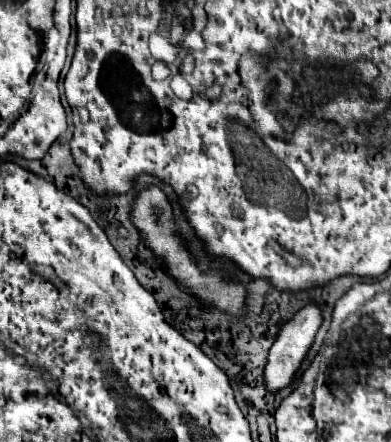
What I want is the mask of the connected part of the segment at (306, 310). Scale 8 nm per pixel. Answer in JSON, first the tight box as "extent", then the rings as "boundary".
{"extent":[264,302,322,392],"boundary":[[[310,302],[310,306],[306,304],[302,310],[298,310],[298,312],[294,314],[292,320],[288,320],[288,322],[280,328],[278,338],[276,338],[274,346],[270,348],[268,362],[266,362],[266,370],[264,370],[264,380],[266,380],[268,390],[276,392],[276,390],[280,390],[280,388],[284,388],[284,386],[288,386],[288,384],[292,382],[294,374],[296,374],[298,368],[300,368],[300,362],[304,360],[306,352],[310,350],[310,346],[312,346],[312,342],[314,342],[314,336],[316,336],[316,330],[320,328],[320,324],[322,324],[320,308],[318,308],[314,302]]]}

